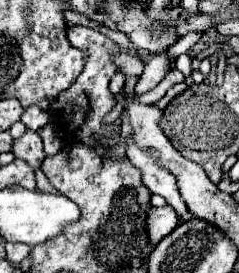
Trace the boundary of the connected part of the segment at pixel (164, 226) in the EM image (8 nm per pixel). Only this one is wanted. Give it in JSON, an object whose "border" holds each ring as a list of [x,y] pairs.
{"border":[[[170,205],[151,207],[150,218],[146,218],[146,230],[150,230],[150,244],[156,246],[179,223],[180,219]]]}

